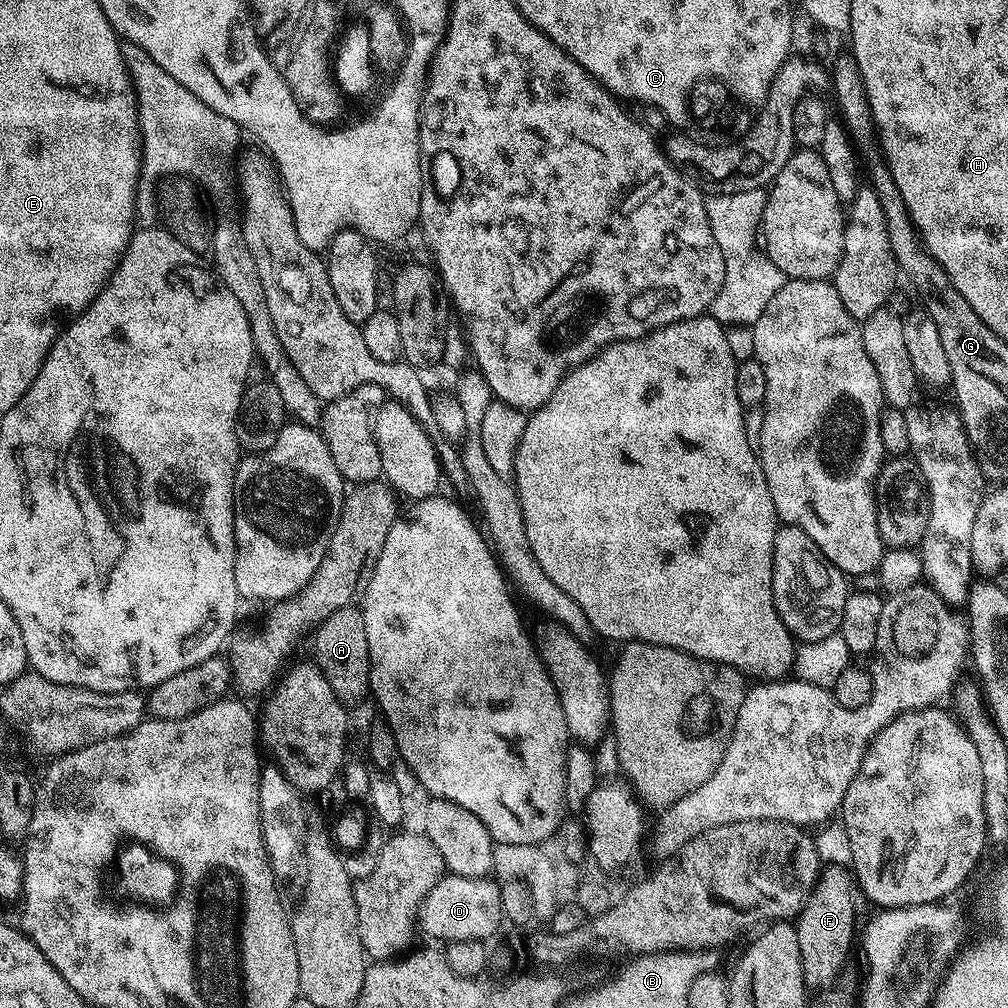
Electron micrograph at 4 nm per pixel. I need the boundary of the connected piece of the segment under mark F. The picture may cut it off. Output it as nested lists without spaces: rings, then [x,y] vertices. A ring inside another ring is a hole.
[[[827,867],[821,873],[815,891],[812,892],[806,906],[794,921],[794,927],[798,934],[798,950],[802,950],[802,978],[805,989],[812,994],[824,992],[827,988],[835,986],[836,979],[839,978],[840,971],[843,970],[844,963],[847,962],[848,955],[852,952],[852,939],[855,936],[857,939],[858,936],[858,924],[856,928],[856,896],[858,900],[858,892],[854,887],[853,873],[847,867],[844,868],[828,869]]]

